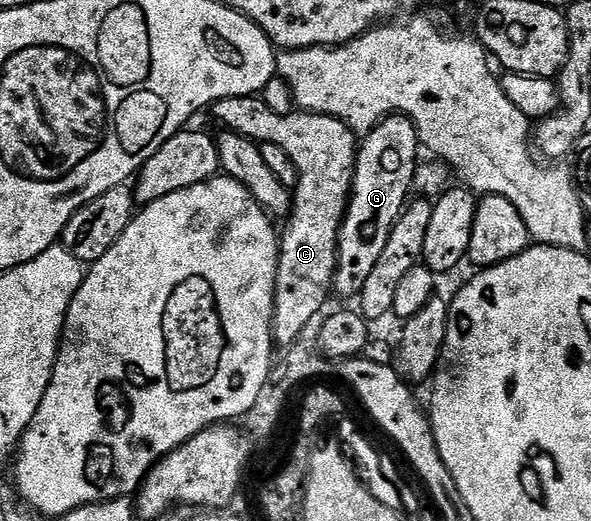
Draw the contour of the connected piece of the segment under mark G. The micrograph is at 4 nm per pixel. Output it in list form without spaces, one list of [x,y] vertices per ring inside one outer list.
[[[393,113],[363,136],[356,153],[356,172],[352,178],[352,196],[348,199],[348,211],[340,226],[336,276],[332,282],[335,294],[348,299],[359,296],[366,285],[378,256],[386,241],[390,241],[392,227],[400,220],[410,196],[416,176],[418,156],[422,144],[416,127],[405,115]]]

